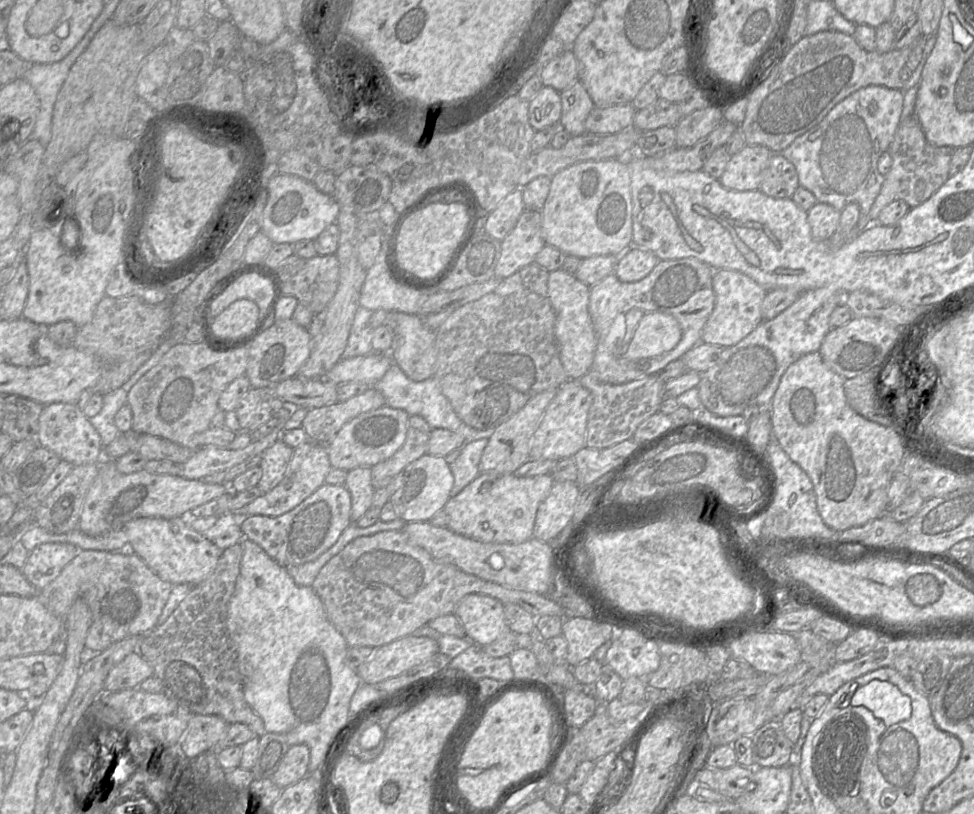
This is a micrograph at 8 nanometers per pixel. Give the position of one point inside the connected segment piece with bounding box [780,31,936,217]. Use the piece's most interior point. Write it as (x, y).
(836, 160)

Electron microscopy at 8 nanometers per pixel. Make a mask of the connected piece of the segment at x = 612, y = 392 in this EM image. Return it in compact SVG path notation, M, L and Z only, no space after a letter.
M589 370L578 381L592 394L586 425L586 447L589 448L607 448L631 439L639 424L658 412L664 400L666 382L658 374L623 384L609 384L596 379Z

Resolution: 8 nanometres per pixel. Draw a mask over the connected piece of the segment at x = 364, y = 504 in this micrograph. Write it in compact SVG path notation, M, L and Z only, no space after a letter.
M357 467L347 473L344 486L351 496L351 522L355 523L372 506L374 488L371 482L371 467Z

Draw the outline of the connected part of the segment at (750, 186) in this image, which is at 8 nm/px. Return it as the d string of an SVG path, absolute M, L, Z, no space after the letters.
M745 145L732 155L718 181L734 191L751 191L760 187L772 153L761 145Z

